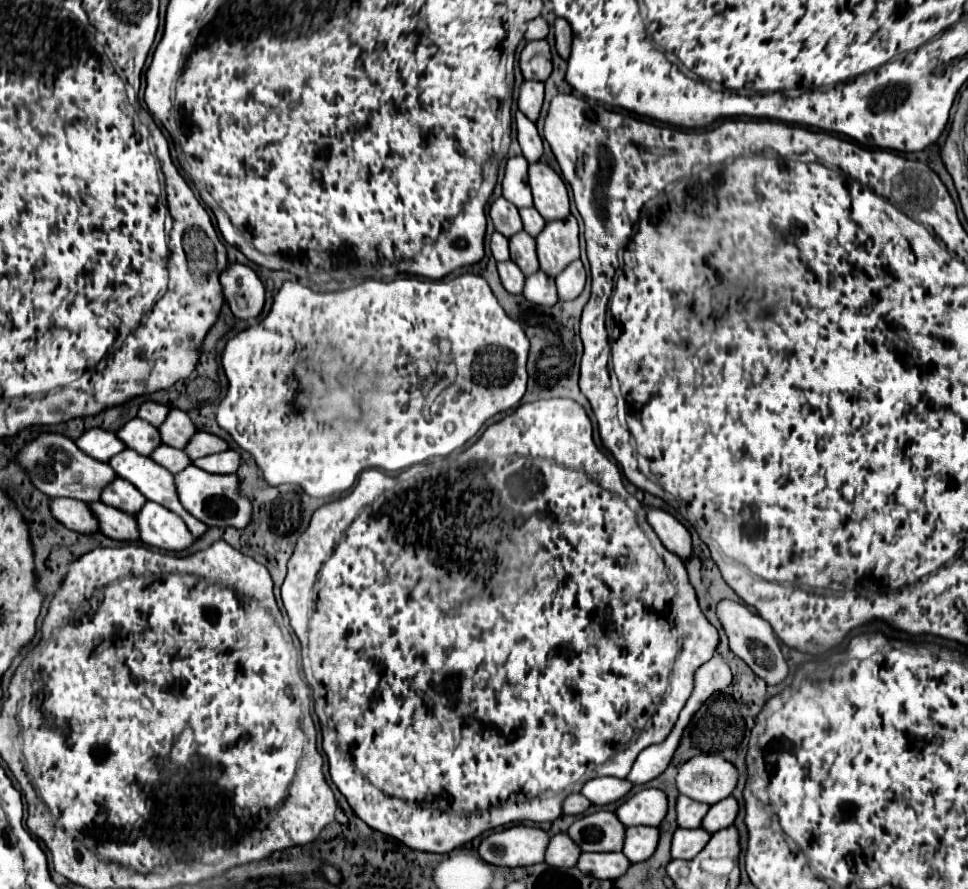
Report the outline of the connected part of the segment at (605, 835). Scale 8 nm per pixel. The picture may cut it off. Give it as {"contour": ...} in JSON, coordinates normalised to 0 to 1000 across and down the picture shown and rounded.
{"contour":[[[630,912],[603,917],[587,930],[587,942],[601,957],[640,957],[645,948],[645,928]]]}

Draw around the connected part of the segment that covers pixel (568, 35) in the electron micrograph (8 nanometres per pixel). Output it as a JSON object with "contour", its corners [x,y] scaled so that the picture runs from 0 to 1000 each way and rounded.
{"contour":[[[576,19],[572,26],[572,39],[574,39],[574,57],[581,66],[589,64],[589,48],[591,48],[591,33],[589,28]]]}

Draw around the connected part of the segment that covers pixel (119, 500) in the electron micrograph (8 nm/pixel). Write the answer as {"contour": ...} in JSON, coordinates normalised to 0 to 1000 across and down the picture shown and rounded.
{"contour":[[[120,537],[116,543],[112,543],[112,548],[107,548],[103,561],[105,561],[105,566],[112,566],[114,570],[120,570],[134,579],[140,579],[151,564],[151,559],[136,543],[128,541],[124,537]]]}

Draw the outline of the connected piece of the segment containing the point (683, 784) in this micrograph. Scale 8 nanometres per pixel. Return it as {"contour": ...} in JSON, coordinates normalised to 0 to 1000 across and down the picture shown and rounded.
{"contour":[[[744,849],[715,852],[700,865],[698,872],[700,892],[729,906],[738,906],[750,899],[760,885],[760,879],[760,863],[748,856]]]}

